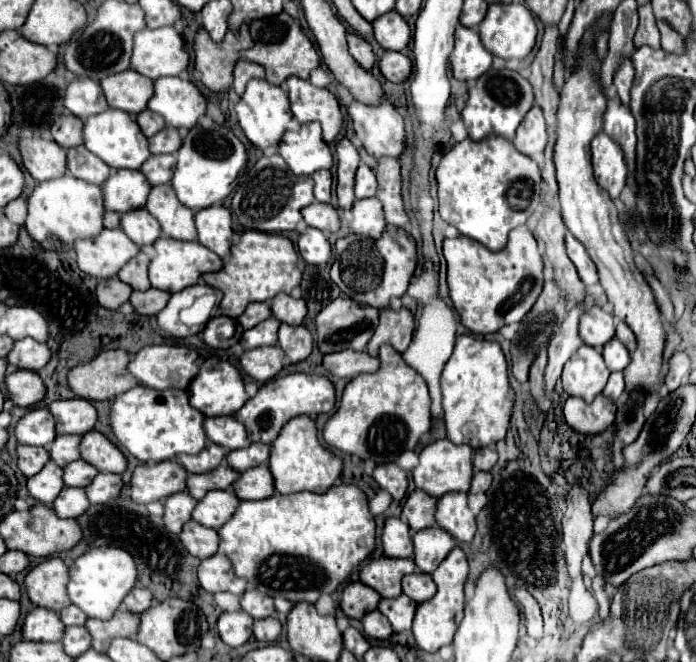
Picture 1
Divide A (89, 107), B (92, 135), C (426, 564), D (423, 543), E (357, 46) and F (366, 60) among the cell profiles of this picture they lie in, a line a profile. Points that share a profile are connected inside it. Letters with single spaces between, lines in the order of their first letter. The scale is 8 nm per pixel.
A
B
C D
E F

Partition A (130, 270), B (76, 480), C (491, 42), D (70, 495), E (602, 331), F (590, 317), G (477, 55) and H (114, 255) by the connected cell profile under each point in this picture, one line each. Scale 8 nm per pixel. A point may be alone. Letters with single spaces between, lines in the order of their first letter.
A
B
C
D
E F
G
H

